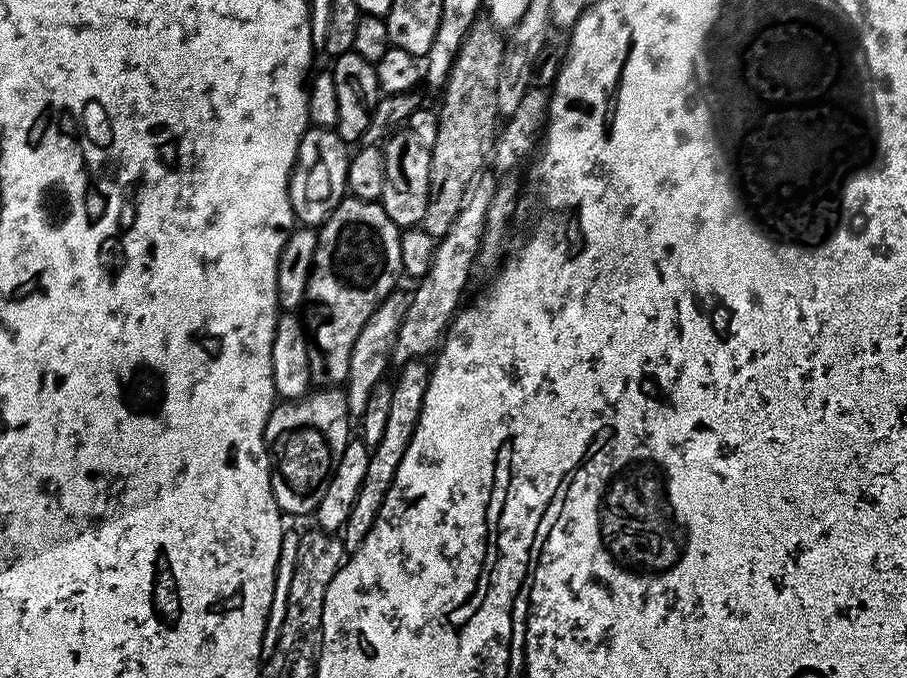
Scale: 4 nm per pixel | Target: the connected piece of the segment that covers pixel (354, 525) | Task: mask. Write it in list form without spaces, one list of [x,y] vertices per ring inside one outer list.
[[[423,359],[407,360],[399,365],[396,380],[392,384],[393,402],[390,414],[387,415],[386,430],[382,440],[371,449],[370,466],[366,466],[366,478],[362,478],[362,490],[358,490],[358,498],[354,498],[354,506],[350,506],[350,518],[346,518],[342,529],[342,539],[345,553],[351,554],[362,546],[366,534],[370,534],[370,526],[378,518],[378,510],[382,510],[382,502],[386,502],[386,490],[394,482],[394,474],[398,474],[398,466],[402,463],[402,456],[414,438],[416,427],[422,414],[422,402],[426,398],[429,365]]]

